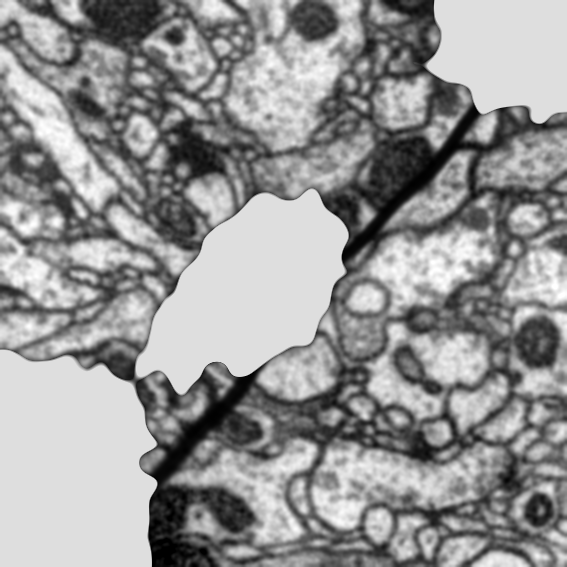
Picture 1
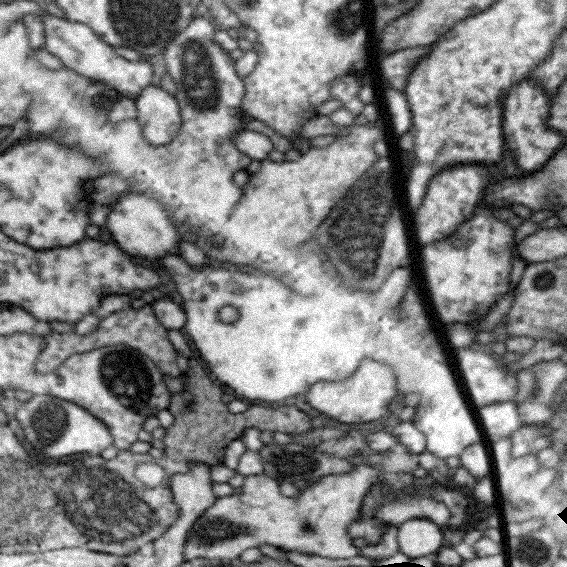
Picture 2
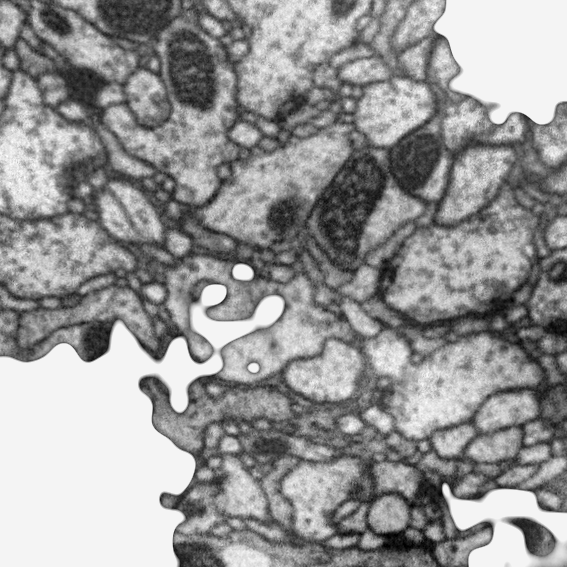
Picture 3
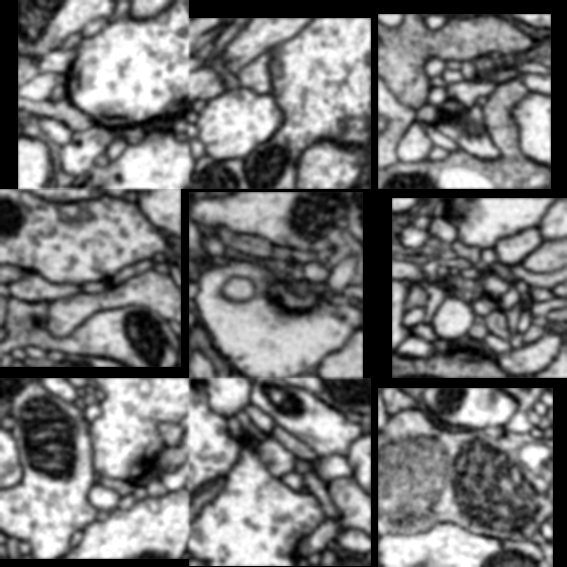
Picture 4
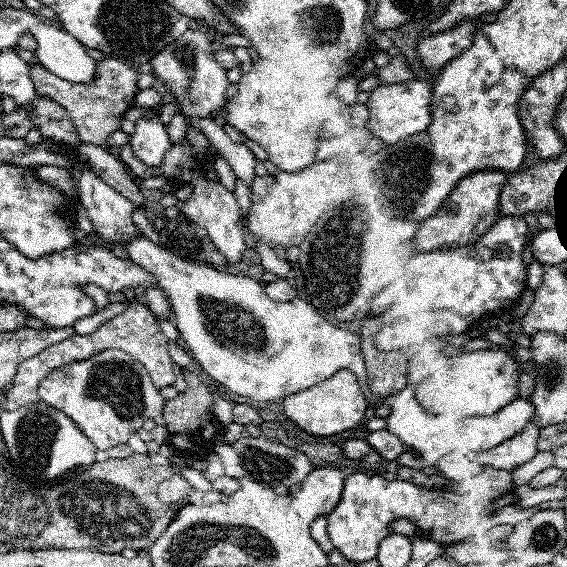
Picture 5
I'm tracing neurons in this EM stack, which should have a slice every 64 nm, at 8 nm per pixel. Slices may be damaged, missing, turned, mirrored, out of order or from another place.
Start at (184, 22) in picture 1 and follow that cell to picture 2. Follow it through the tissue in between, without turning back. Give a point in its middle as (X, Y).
(210, 94)

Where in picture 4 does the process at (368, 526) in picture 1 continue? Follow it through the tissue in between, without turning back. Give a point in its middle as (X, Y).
(453, 320)

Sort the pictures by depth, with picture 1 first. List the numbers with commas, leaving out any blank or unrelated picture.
1, 5, 2, 3, 4

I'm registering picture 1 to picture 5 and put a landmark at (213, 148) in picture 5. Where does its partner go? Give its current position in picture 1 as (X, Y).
(206, 131)

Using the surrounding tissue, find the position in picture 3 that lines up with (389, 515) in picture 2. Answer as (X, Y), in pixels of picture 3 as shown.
(358, 499)

